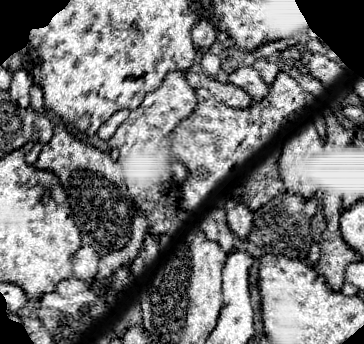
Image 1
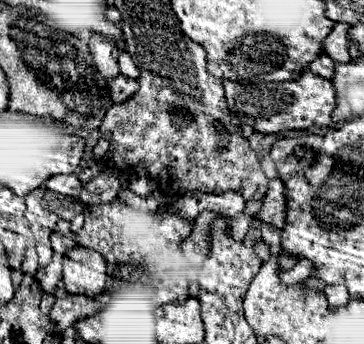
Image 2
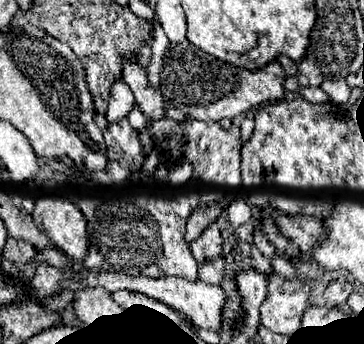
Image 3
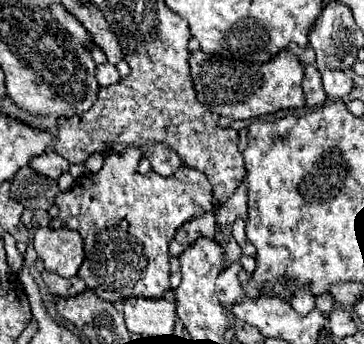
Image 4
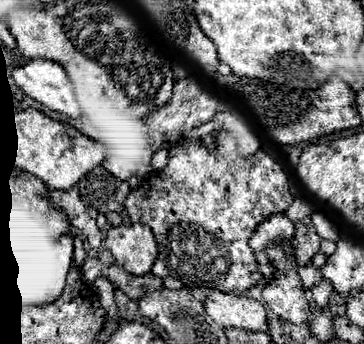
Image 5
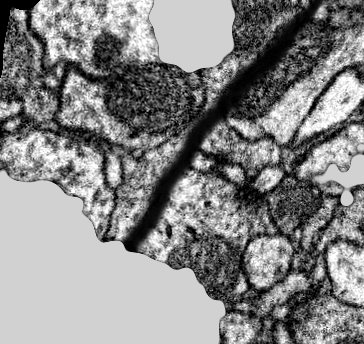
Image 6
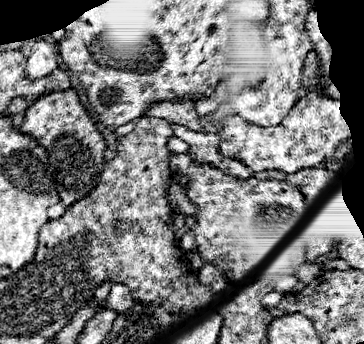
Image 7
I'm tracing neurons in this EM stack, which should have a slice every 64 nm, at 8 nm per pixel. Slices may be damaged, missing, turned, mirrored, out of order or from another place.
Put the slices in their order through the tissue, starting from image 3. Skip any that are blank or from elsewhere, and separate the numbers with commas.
3, 1, 6, 5, 4, 7, 2

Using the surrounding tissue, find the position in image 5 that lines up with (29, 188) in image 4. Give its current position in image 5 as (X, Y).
(101, 189)

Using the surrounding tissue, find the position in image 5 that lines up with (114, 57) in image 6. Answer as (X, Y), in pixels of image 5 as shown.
(288, 72)

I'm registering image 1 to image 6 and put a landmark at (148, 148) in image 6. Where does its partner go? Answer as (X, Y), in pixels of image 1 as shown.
(117, 165)

